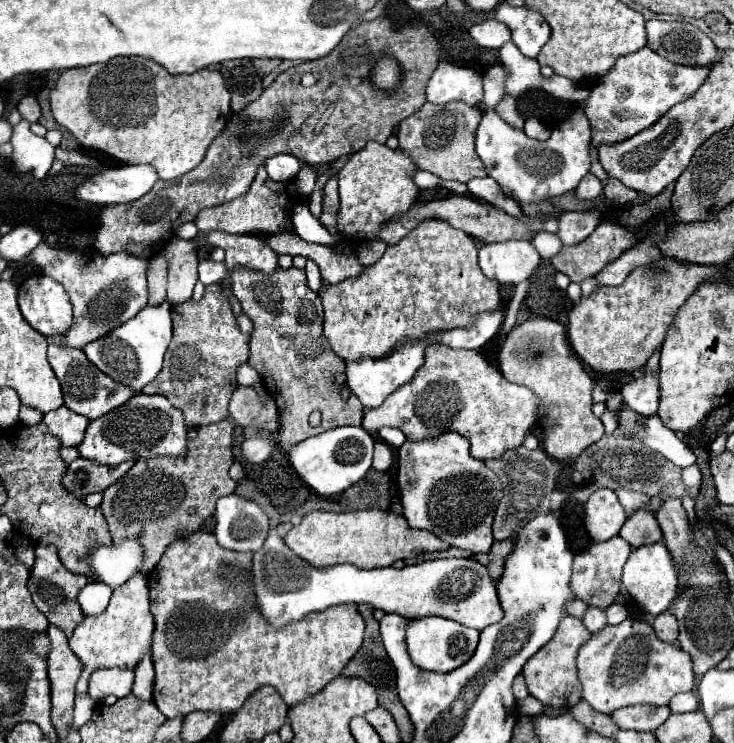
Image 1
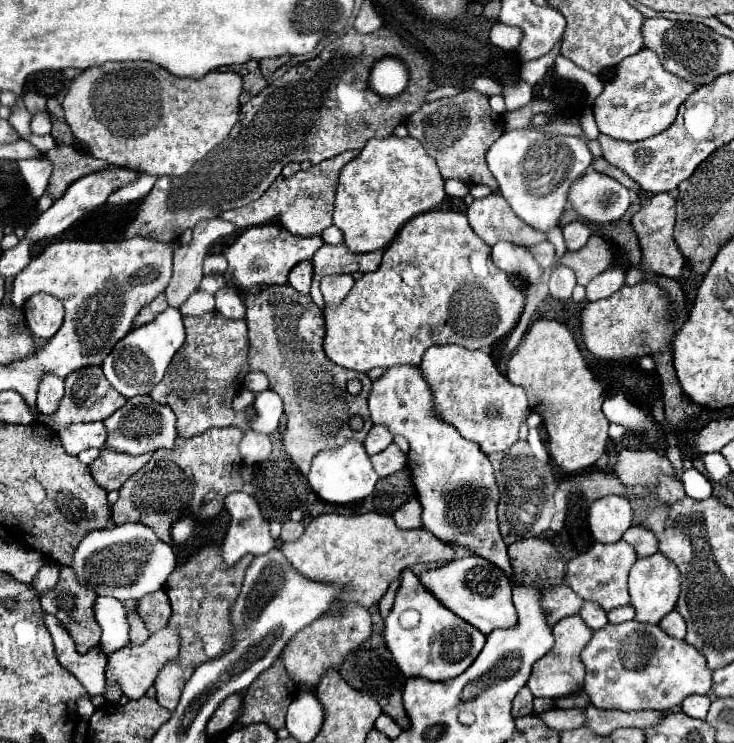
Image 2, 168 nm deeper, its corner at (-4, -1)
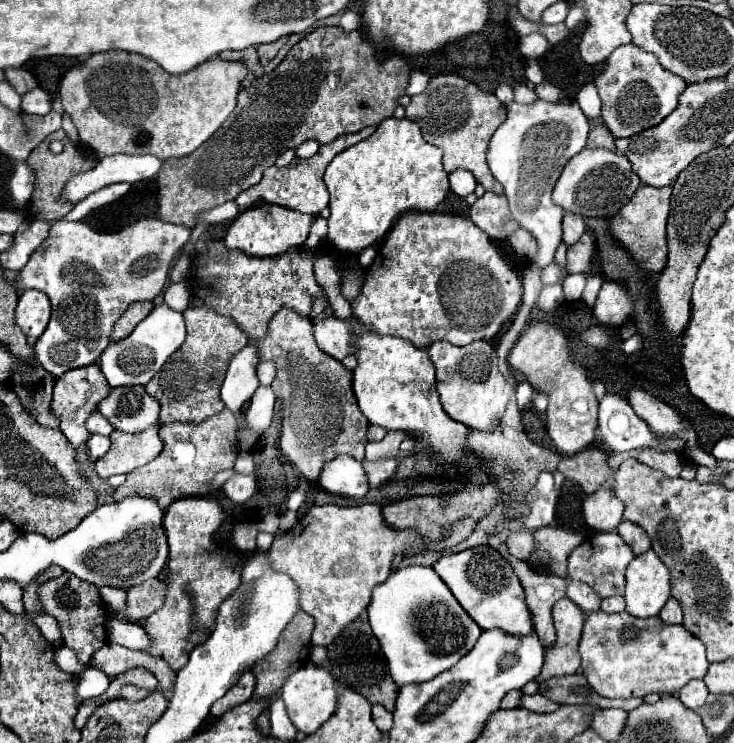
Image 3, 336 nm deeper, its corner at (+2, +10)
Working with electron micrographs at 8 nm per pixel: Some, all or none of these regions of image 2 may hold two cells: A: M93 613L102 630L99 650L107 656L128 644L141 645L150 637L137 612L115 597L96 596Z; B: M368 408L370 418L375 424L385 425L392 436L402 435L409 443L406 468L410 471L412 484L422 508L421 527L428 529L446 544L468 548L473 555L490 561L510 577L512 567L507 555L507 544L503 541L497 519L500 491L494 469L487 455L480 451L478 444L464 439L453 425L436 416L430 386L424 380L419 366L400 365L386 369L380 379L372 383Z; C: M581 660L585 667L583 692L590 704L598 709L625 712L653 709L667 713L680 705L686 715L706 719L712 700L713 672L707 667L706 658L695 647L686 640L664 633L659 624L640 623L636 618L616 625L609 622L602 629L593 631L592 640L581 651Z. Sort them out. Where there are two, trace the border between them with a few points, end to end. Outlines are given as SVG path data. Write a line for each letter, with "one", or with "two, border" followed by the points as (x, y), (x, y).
A: two, border (128, 608), (125, 615), (128, 624), (128, 637), (131, 643)
B: one
C: two, border (709, 694), (689, 694), (680, 704)

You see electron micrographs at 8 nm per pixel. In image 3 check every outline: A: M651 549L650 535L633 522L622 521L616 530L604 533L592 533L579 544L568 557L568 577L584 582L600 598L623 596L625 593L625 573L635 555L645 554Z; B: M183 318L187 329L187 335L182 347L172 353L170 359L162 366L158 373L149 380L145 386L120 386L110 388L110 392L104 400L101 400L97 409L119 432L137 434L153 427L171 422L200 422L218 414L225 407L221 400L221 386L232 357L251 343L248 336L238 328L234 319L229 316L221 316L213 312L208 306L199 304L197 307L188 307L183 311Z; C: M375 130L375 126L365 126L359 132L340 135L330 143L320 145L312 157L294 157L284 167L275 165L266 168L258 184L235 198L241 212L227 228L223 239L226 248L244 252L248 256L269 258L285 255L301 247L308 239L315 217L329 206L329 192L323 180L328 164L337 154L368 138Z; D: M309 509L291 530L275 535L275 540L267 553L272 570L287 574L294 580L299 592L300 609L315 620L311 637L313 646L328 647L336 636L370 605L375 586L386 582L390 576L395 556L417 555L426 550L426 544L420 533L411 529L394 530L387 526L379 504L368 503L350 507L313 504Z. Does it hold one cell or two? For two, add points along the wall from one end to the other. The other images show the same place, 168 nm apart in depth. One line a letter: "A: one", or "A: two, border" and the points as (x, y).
A: two, border (616, 530), (625, 543), (634, 555)
B: two, border (145, 386), (145, 391), (159, 405), (157, 417), (159, 424)
C: two, border (241, 210), (259, 202), (269, 202), (315, 216)
D: one

